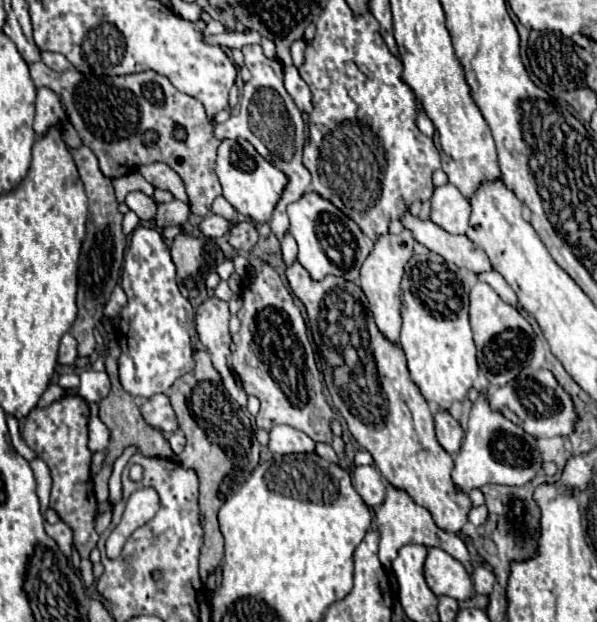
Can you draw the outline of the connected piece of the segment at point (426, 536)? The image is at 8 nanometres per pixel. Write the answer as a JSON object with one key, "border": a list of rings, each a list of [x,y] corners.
{"border":[[[387,483],[387,497],[385,497],[383,505],[375,511],[375,521],[377,521],[377,529],[381,533],[379,561],[383,563],[385,569],[389,569],[389,563],[395,559],[399,547],[409,545],[409,543],[419,543],[419,545],[425,545],[425,547],[441,547],[441,549],[445,549],[455,559],[459,559],[469,573],[473,571],[465,543],[457,535],[451,535],[451,533],[439,529],[435,525],[435,521],[433,521],[431,513],[425,507],[419,507],[405,491],[399,491],[397,487],[391,487],[389,483]]]}

